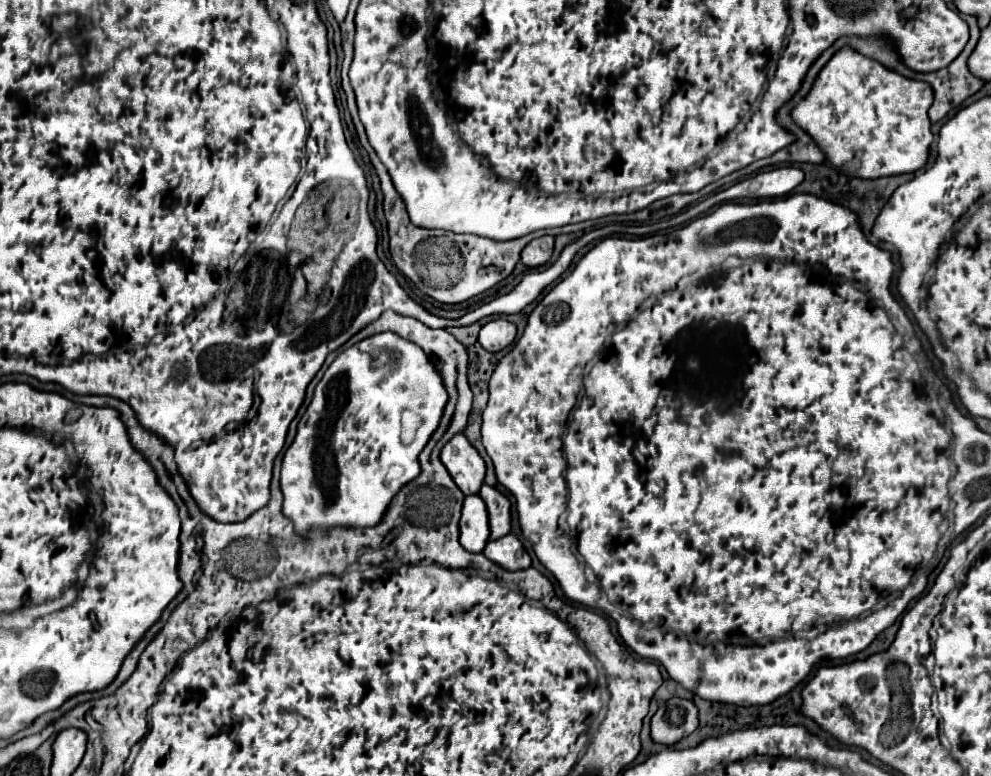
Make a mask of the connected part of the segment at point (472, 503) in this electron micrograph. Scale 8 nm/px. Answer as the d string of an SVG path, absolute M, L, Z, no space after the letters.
M478 494L466 496L460 518L460 544L468 552L482 552L488 542L488 514Z

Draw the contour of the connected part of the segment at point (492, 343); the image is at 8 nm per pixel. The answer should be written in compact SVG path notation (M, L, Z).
M490 320L488 324L482 326L478 342L488 350L488 352L500 352L508 348L516 338L516 326L508 320Z

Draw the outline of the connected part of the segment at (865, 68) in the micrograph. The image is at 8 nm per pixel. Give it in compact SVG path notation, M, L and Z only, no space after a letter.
M850 46L840 48L816 76L810 92L790 112L794 122L810 134L818 148L826 154L826 162L836 170L844 170L854 178L882 178L902 172L916 172L928 160L928 148L932 144L928 108L934 94L928 82L908 80L898 72L892 72L874 58L868 58Z

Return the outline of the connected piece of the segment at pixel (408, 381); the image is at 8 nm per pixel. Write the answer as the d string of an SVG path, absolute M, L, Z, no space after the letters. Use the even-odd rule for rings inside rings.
M382 332L378 336L370 336L354 346L350 346L348 350L344 350L326 370L326 374L322 376L322 380L318 382L316 390L314 390L314 398L308 406L308 410L304 412L304 416L298 422L298 434L292 442L292 446L286 450L284 460L282 460L282 472L280 472L280 484L282 484L282 492L284 492L284 514L288 518L292 518L294 528L300 536L306 536L312 528L322 528L328 530L330 526L374 526L382 520L382 514L386 512L386 506L390 504L390 498L394 498L394 494L398 494L398 490L414 480L418 476L418 450L422 450L426 446L426 442L430 440L432 432L438 428L440 424L440 416L446 404L446 390L438 378L438 372L434 370L434 366L430 364L430 360L426 358L424 350L420 346L414 346L414 342L406 342L404 338L398 338L396 334L390 332Z

